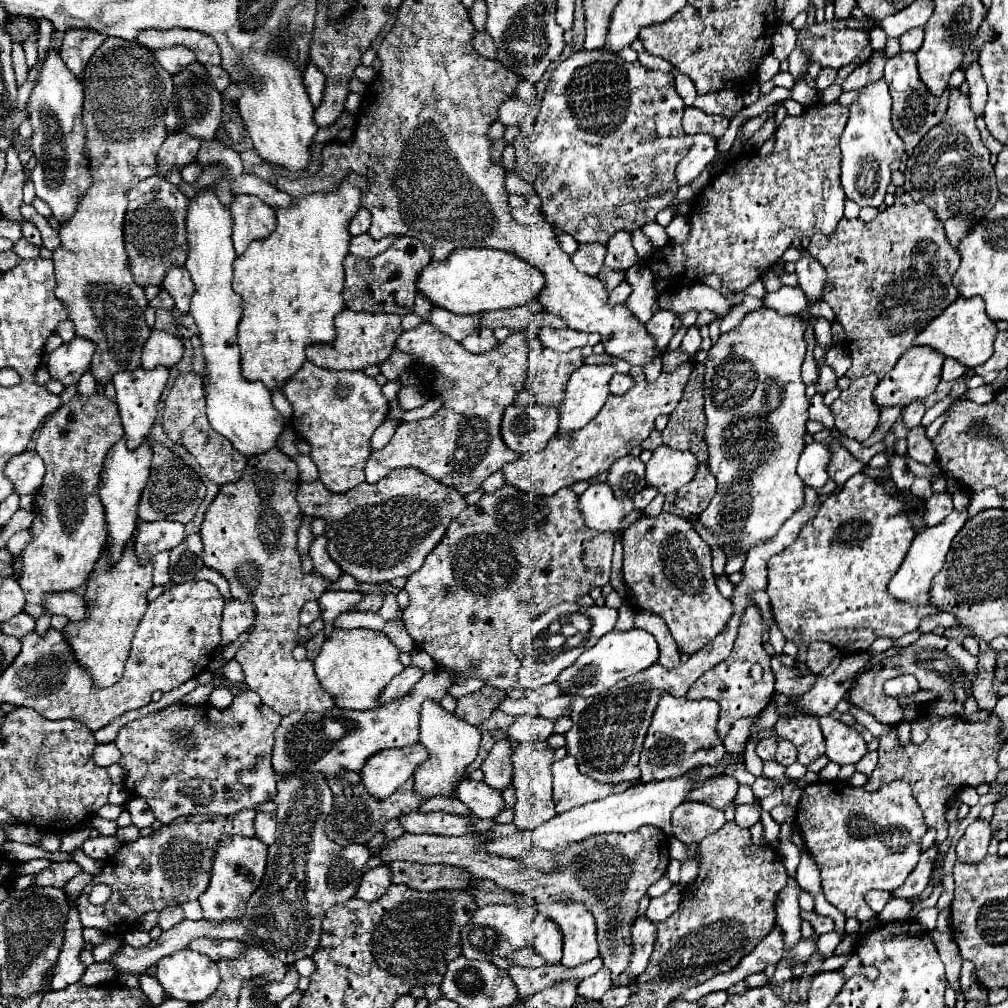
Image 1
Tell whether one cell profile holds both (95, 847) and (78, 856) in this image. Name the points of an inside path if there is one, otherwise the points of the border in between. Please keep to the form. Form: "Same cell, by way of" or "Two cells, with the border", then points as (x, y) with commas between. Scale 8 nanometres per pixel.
Two cells, with the border (82, 849), (82, 851), (87, 856), (94, 859), (101, 859), (106, 861)

